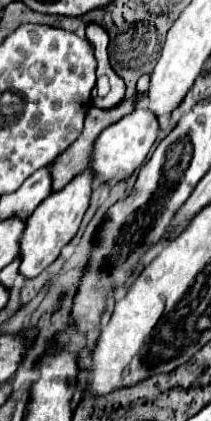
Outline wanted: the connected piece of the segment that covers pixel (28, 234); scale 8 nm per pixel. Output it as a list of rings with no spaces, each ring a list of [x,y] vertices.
[[[86,170],[84,174],[76,176],[62,192],[54,192],[50,194],[36,210],[34,216],[30,216],[30,220],[26,220],[26,228],[22,232],[22,240],[20,240],[20,268],[18,272],[24,278],[36,278],[44,268],[48,268],[58,256],[60,250],[76,236],[82,216],[90,204],[90,194],[92,194],[92,172]]]

